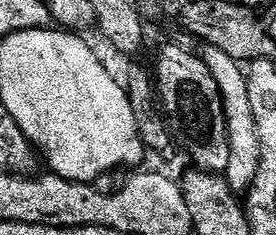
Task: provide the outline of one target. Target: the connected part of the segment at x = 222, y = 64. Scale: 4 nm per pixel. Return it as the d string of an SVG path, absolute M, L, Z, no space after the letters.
M206 47L201 52L201 57L204 65L208 65L208 73L212 73L216 89L220 89L220 97L224 101L224 117L228 125L230 146L228 169L224 177L235 193L245 193L254 183L256 173L260 173L260 133L256 129L256 113L252 113L252 101L248 97L247 72L239 60L228 57L228 53L215 47Z

